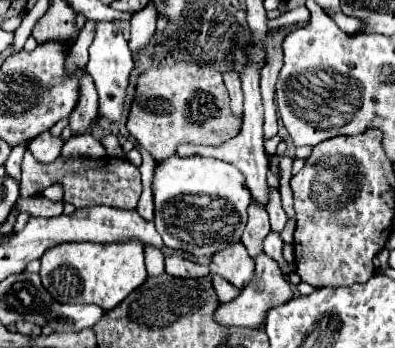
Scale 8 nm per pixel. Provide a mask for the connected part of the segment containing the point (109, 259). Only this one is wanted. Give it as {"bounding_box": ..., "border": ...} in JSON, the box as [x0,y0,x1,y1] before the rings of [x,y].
{"bounding_box":[40,243,148,309],"border":[[[66,243],[52,247],[40,257],[42,285],[58,303],[94,303],[114,309],[134,289],[138,289],[148,273],[144,265],[144,245],[130,243]]]}

